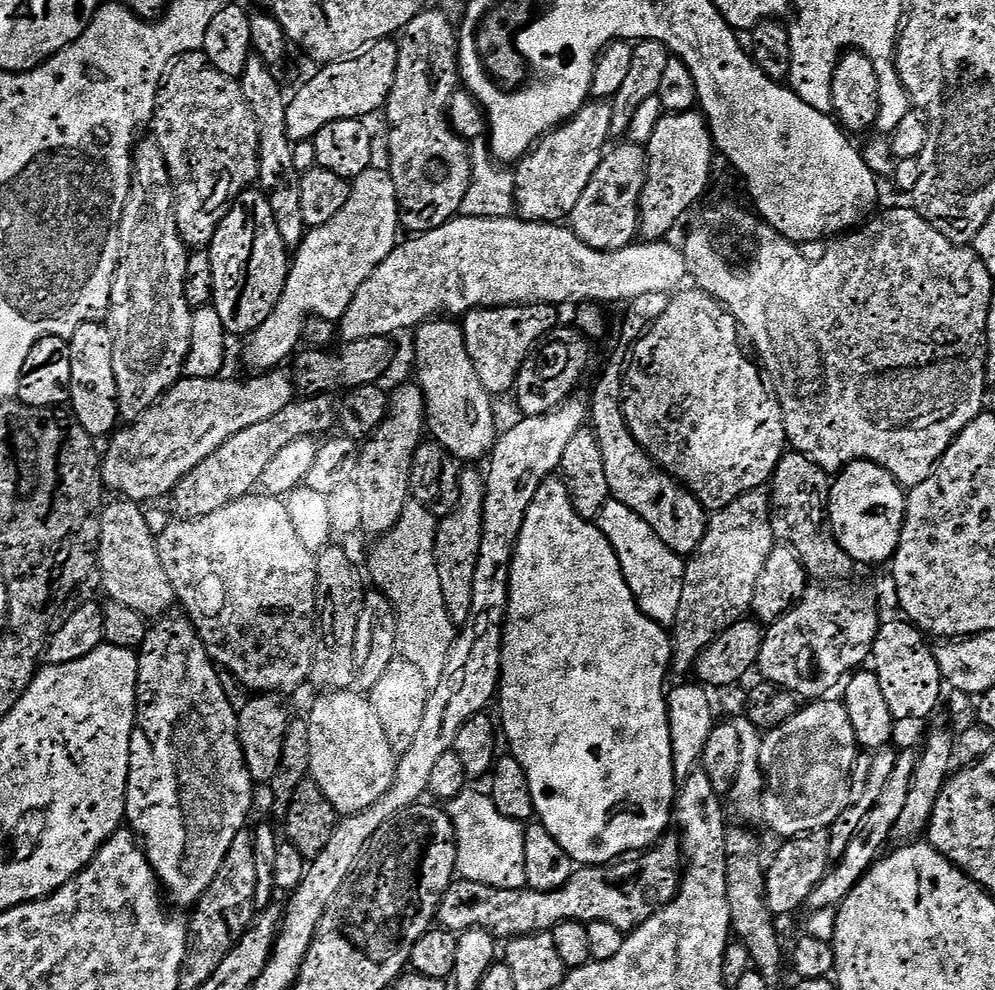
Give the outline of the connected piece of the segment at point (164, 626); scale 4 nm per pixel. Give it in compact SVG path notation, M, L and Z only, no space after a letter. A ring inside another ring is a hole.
M168 614L157 619L149 627L148 635L144 643L138 649L140 669L136 682L136 728L132 732L130 742L130 762L128 763L128 793L124 803L126 813L126 824L129 829L138 837L139 843L144 850L144 856L150 862L152 871L155 873L158 884L162 889L169 905L177 904L180 908L188 908L199 905L205 894L213 887L216 875L221 875L225 867L228 851L239 832L245 831L248 815L252 812L252 787L254 781L248 763L244 761L244 751L240 745L240 733L238 731L238 712L228 701L228 692L220 681L221 673L214 663L208 647L200 640L200 634L185 615Z

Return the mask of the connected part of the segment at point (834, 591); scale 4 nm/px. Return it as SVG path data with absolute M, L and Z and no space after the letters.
M852 583L843 586L809 586L805 588L800 601L781 620L767 625L758 661L758 672L764 675L761 677L767 683L785 688L797 698L805 696L805 701L815 702L827 697L831 693L828 691L836 683L839 685L863 665L860 664L863 660L867 661L871 657L872 644L876 641L876 631L880 629L882 616L876 613L875 594L860 584Z

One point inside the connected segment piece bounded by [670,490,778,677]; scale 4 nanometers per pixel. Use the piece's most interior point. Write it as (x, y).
(720, 577)

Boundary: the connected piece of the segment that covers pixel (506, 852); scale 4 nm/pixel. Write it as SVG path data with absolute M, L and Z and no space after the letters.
M467 789L447 803L446 811L456 830L457 873L468 881L498 889L527 887L523 823L506 818L489 793Z

